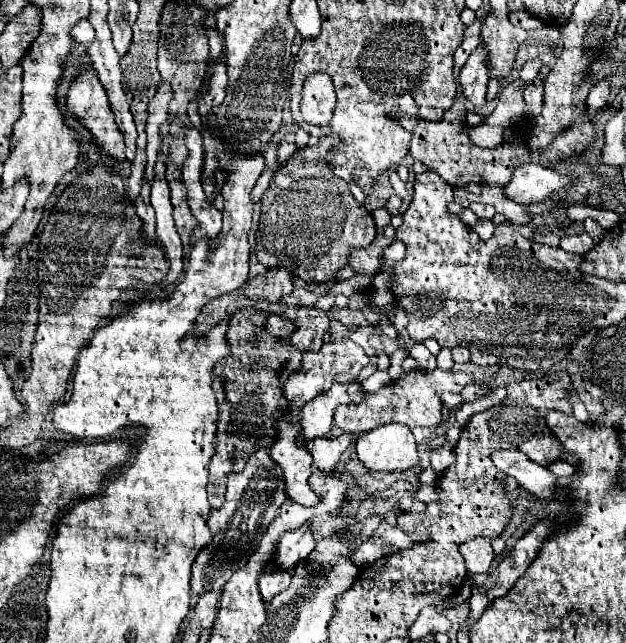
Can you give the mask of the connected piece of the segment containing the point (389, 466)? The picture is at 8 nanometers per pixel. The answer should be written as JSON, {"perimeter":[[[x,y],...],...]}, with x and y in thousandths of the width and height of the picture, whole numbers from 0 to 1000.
{"perimeter":[[[621,658],[570,683],[570,711],[593,733],[634,733],[669,723],[666,692],[650,661]]]}

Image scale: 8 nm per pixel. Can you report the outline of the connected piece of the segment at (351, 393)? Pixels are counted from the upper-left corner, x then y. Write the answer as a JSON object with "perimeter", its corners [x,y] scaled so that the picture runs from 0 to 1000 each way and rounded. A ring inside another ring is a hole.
{"perimeter":[[[538,593],[526,608],[513,611],[513,617],[494,624],[494,630],[481,636],[478,692],[490,692],[503,680],[519,680],[526,661],[532,658],[535,636],[548,627],[570,627],[580,621],[580,614],[583,608],[573,593],[558,593],[551,599],[542,599]]]}

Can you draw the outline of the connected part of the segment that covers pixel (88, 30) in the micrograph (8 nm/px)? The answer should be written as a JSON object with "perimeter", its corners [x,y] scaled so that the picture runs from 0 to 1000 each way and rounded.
{"perimeter":[[[136,30],[136,33],[126,33],[126,36],[113,45],[113,58],[117,58],[123,67],[145,70],[149,61],[152,61],[152,45],[149,45],[149,39]]]}

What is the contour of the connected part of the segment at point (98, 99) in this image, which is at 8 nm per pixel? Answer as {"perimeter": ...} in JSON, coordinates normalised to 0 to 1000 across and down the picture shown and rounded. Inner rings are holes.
{"perimeter":[[[139,101],[139,104],[129,110],[129,117],[113,126],[110,148],[107,148],[107,166],[110,166],[110,176],[123,179],[123,182],[142,198],[142,204],[149,207],[149,219],[152,219],[168,238],[174,238],[177,244],[184,244],[184,247],[190,247],[190,250],[200,247],[196,207],[193,207],[193,201],[187,198],[187,191],[184,191],[184,179],[181,179],[181,173],[177,173],[177,160],[174,160],[171,142],[168,142],[168,135],[161,132],[158,117],[155,117],[155,110],[152,110],[149,101]]]}

